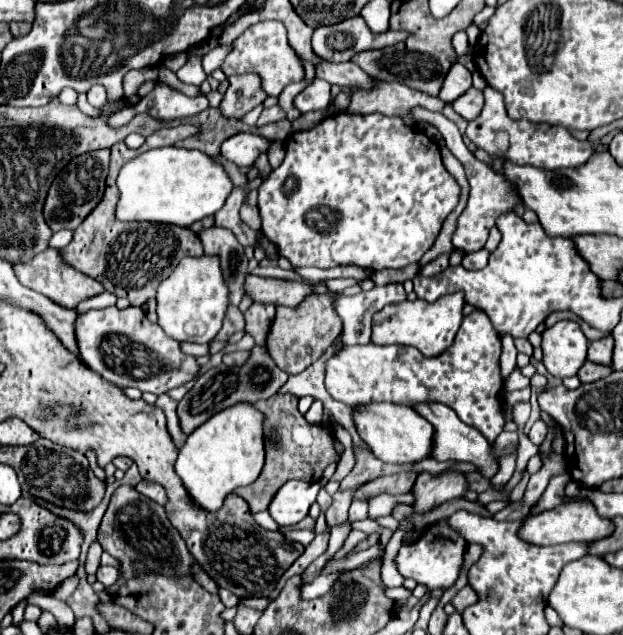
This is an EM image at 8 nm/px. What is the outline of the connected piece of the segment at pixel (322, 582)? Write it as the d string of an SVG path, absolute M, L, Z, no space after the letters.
M340 570L340 572L334 572L334 574L324 574L324 576L320 576L318 580L314 580L312 584L306 584L304 588L302 588L302 598L304 600L312 600L312 598L320 598L320 596L324 596L334 584L336 584L336 580L340 580L340 576L344 576L348 570Z

